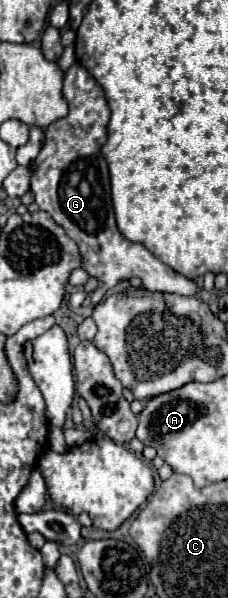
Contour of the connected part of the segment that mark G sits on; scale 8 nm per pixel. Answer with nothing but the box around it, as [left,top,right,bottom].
[31,64,201,296]

